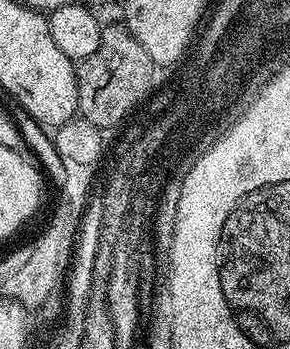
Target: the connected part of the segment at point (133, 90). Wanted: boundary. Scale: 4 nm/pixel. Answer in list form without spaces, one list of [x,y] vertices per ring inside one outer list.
[[[108,24],[101,35],[101,47],[89,55],[89,59],[78,62],[79,113],[81,117],[102,131],[120,126],[123,113],[143,97],[144,90],[153,87],[157,63],[149,59],[149,51],[133,39],[126,24]]]

